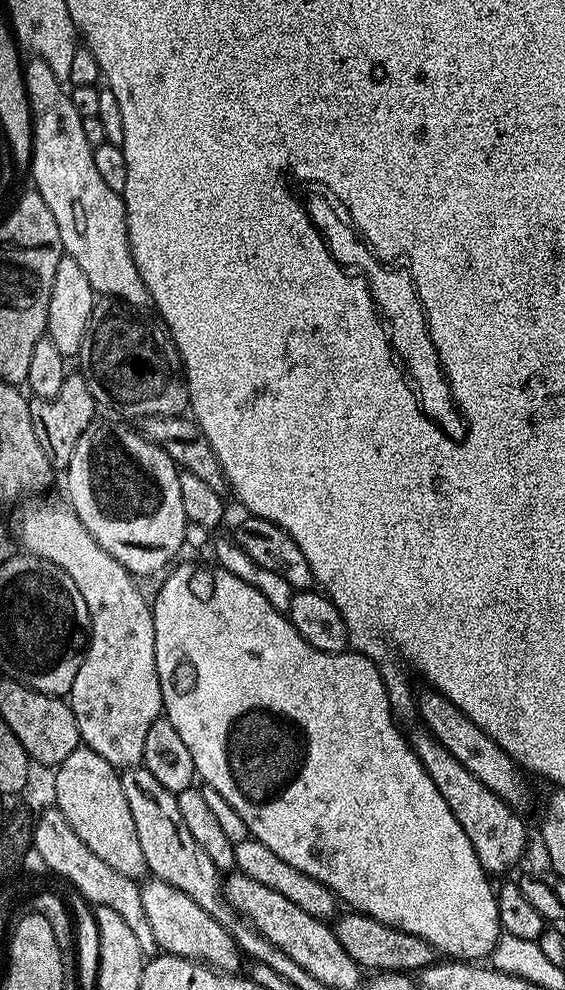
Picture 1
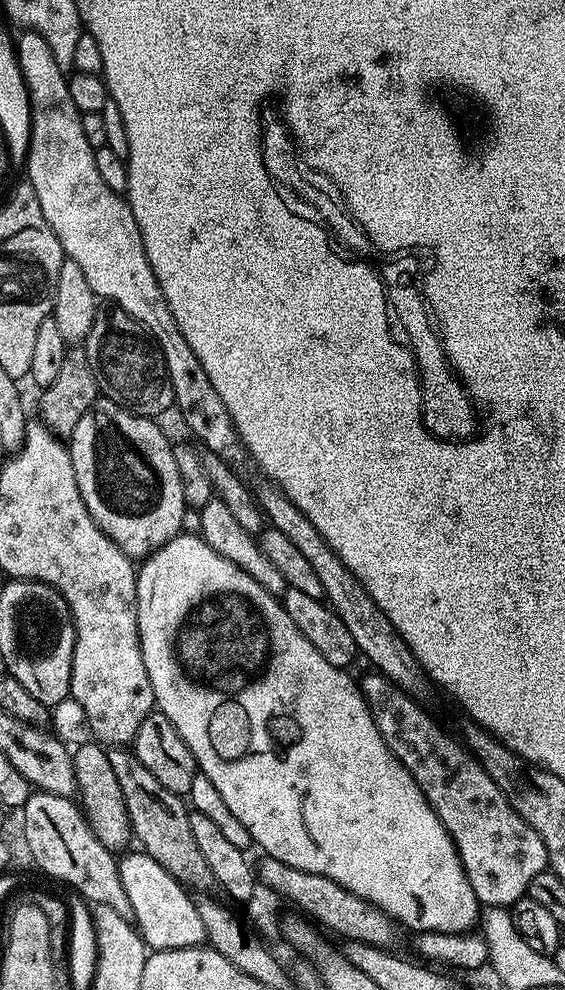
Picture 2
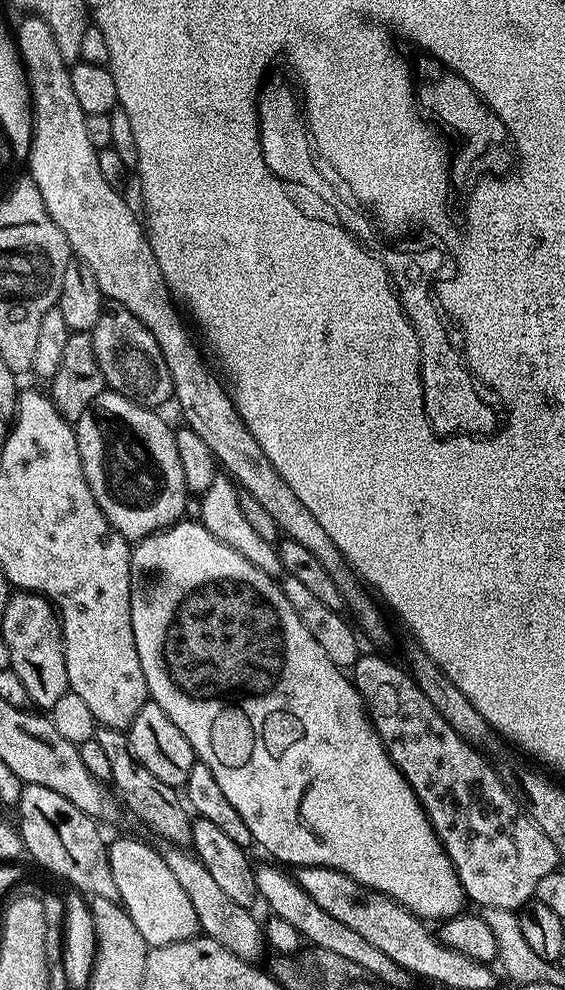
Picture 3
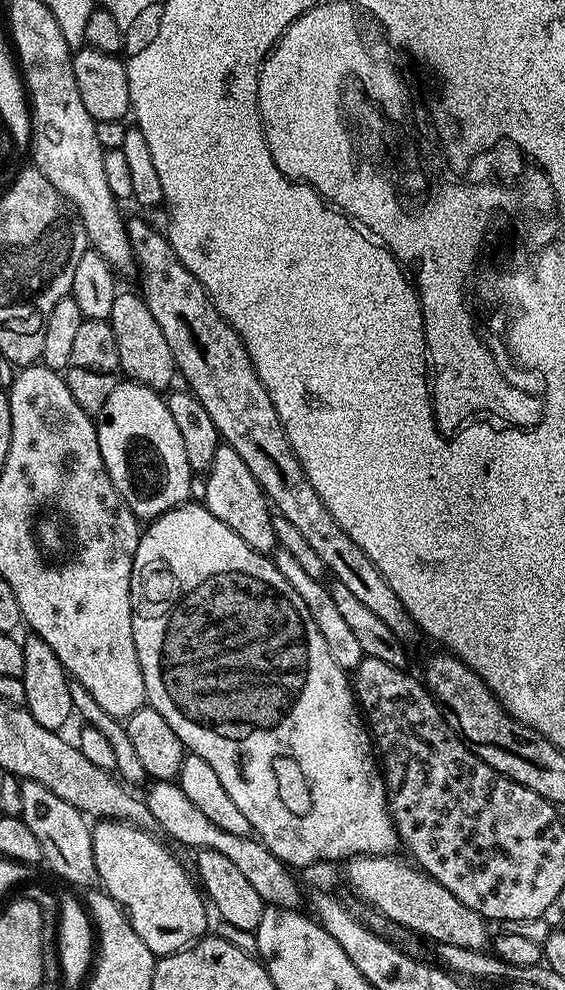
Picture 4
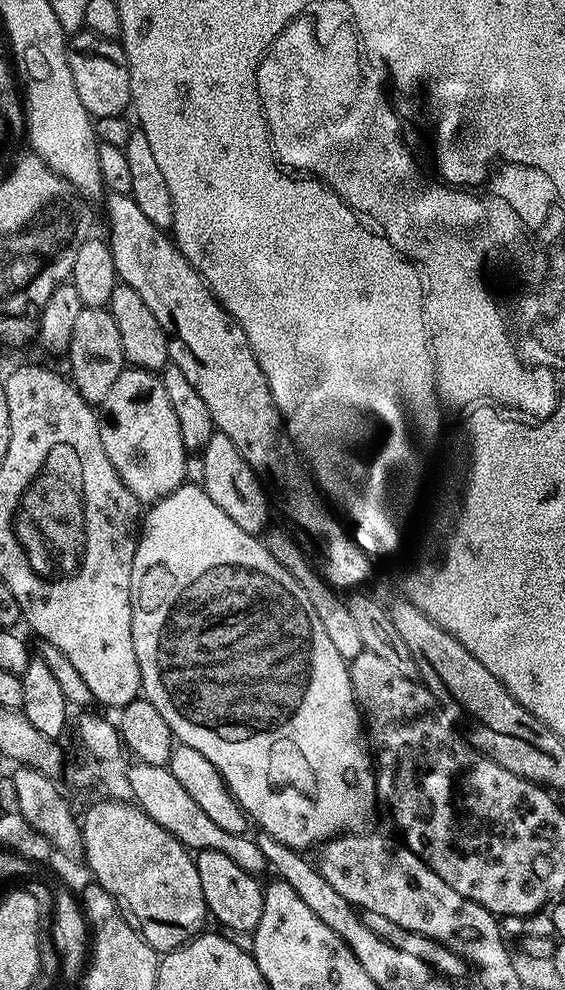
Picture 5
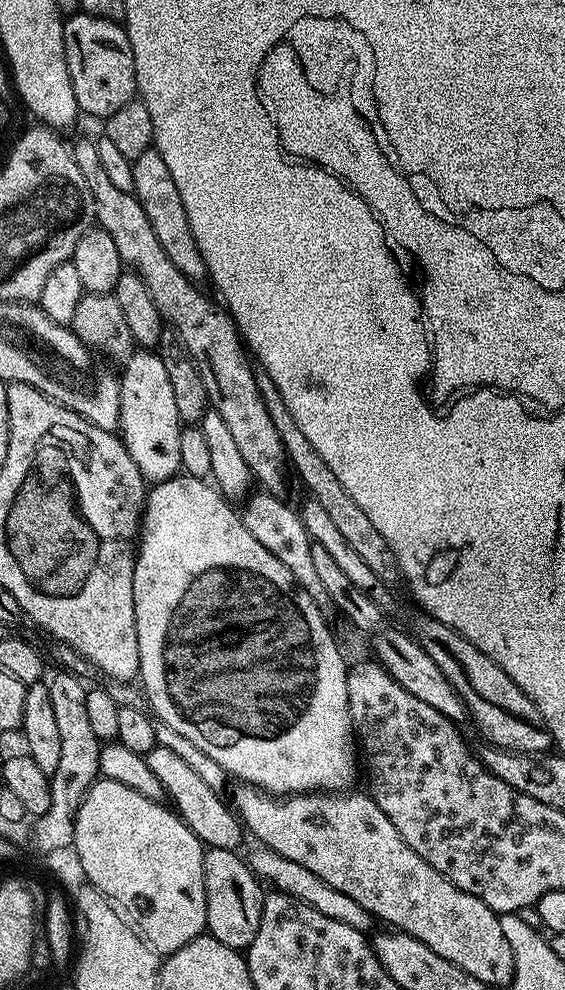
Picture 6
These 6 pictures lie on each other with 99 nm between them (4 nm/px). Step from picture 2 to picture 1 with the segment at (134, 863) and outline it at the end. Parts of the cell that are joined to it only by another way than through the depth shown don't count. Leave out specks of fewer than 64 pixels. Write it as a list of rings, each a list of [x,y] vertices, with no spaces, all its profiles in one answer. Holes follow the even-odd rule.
[[[148,878],[143,881],[140,893],[146,918],[154,929],[157,949],[170,956],[181,956],[229,974],[235,973],[242,961],[242,953],[233,936],[219,925],[205,910],[199,908],[182,890],[164,881]]]

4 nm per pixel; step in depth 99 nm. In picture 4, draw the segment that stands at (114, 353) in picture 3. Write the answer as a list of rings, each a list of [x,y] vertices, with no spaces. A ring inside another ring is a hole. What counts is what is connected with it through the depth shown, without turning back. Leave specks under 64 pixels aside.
[[[117,291],[107,321],[114,334],[119,371],[123,375],[125,372],[131,383],[152,388],[155,392],[163,393],[171,389],[172,379],[178,376],[176,359],[166,342],[166,334],[162,334],[162,326],[158,326],[154,314],[150,314],[147,299],[141,293],[139,296],[136,292]]]

